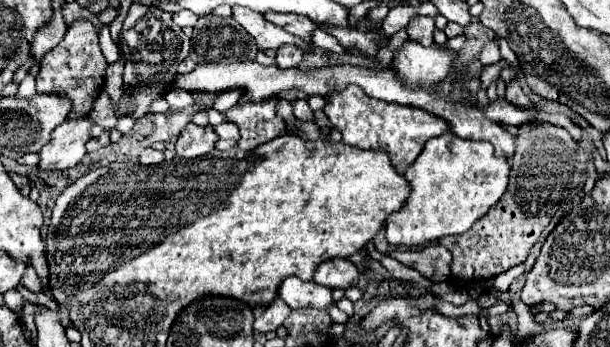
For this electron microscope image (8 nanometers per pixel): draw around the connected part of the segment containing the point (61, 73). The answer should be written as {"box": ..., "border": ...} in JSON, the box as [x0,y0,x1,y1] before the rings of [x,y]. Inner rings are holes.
{"box":[36,20,106,118],"border":[[[76,20],[68,28],[64,40],[54,46],[40,62],[40,72],[36,76],[36,92],[56,92],[66,94],[72,102],[72,114],[70,118],[80,118],[92,110],[94,100],[102,92],[104,86],[104,72],[106,72],[106,58],[100,52],[98,46],[98,34],[90,20]]]}

